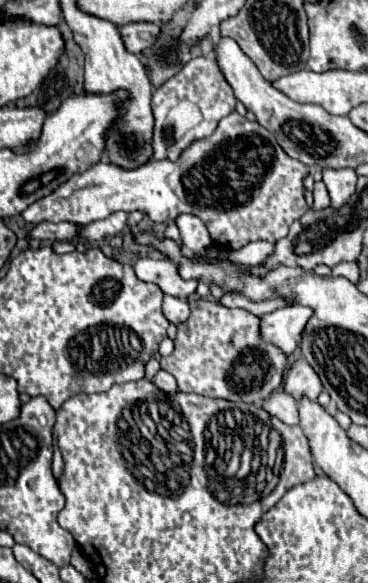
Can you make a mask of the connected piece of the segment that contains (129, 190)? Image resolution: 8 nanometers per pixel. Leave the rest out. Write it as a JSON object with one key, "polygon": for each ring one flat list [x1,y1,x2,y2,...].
{"polygon":[[232,111,218,123,216,131,210,137,194,141,188,149,184,149,184,153,176,163,152,161,136,169,122,169,112,163,96,163,86,173,72,175,64,185,60,185,48,197,42,197,36,203,32,203,22,213,22,217,32,225,38,225,42,221,52,221,52,223,72,221,72,223,86,225,92,221,106,219,114,211,128,211,128,213,142,211,154,223,168,223,182,213,192,213,204,221,214,245,226,247,226,249,242,249,252,241,264,239,274,243,286,237,290,225,310,209,308,203,304,201,302,179,306,173,308,173,308,167,288,157,268,129]]}

